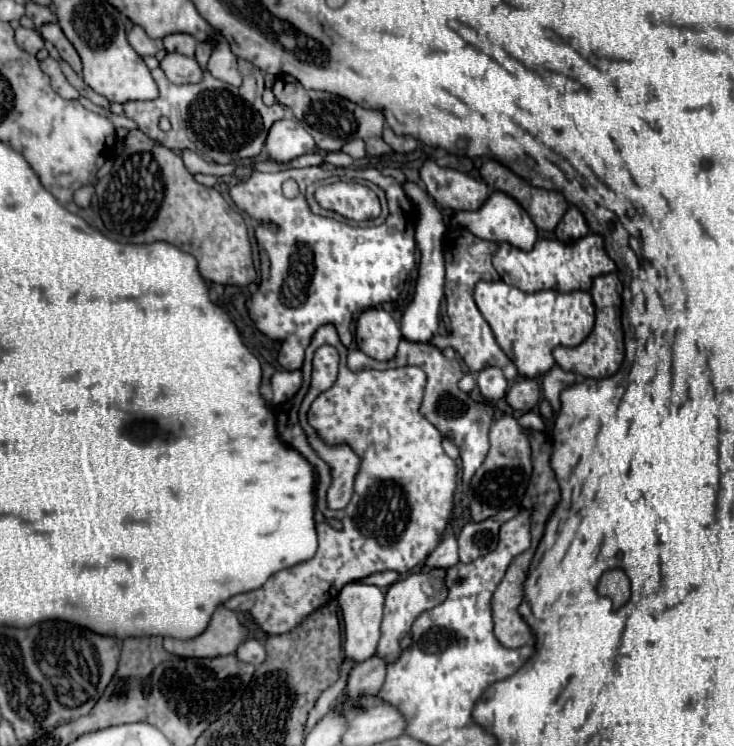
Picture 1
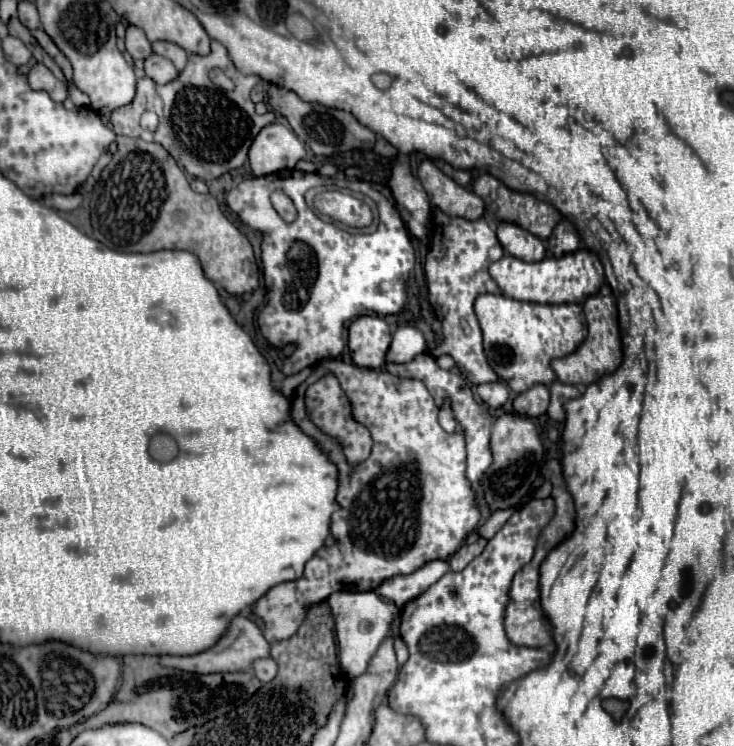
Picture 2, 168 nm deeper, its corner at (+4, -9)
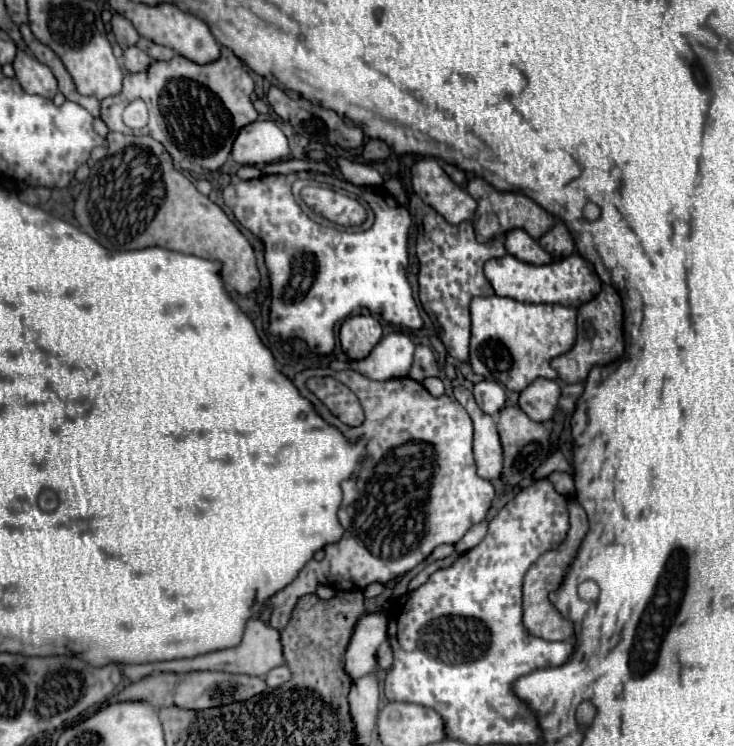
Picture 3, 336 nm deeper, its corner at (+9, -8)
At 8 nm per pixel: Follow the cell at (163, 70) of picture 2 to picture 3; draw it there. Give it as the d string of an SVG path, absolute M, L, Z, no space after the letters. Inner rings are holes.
M128 47L128 49L124 51L124 67L126 67L130 73L146 71L150 65L152 65L152 59L148 57L148 53L140 51L138 47Z

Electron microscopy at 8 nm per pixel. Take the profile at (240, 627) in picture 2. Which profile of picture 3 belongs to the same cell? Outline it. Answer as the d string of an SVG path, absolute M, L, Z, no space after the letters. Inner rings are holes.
M250 619L246 623L246 631L242 637L242 643L230 649L220 649L214 653L198 655L192 659L176 659L176 661L158 661L158 663L144 663L144 665L124 665L124 675L130 681L138 681L152 671L172 671L172 673L190 673L190 671L224 671L224 673L244 673L244 675L256 675L264 677L272 667L284 665L282 659L282 645L280 645L280 633L268 625L264 625L260 619Z

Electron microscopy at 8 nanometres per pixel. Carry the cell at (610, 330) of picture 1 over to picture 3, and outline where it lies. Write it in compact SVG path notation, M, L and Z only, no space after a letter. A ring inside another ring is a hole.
M604 287L592 301L584 303L578 309L578 339L574 347L558 355L550 361L550 365L558 371L558 377L564 383L584 383L588 371L594 365L608 365L616 361L624 353L624 337L622 337L622 303L618 293L612 287Z

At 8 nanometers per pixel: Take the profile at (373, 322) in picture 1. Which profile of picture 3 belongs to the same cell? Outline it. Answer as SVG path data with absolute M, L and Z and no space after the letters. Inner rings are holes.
M372 315L348 317L340 327L340 343L344 353L352 361L360 361L370 355L382 337L382 327Z

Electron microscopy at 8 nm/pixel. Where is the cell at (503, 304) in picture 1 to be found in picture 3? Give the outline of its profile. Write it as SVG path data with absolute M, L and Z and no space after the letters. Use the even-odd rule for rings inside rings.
M474 297L470 365L484 379L498 381L510 391L524 391L536 377L556 379L548 365L552 357L572 349L576 341L576 309L564 305L534 305L506 297Z

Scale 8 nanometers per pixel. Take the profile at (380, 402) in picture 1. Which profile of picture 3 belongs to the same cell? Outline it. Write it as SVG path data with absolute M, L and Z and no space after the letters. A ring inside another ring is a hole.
M329 367L318 369L306 369L294 379L294 385L300 389L300 393L312 403L312 407L318 411L318 415L340 429L340 433L350 441L358 443L358 439L366 439L366 457L362 459L362 467L356 473L356 477L344 481L344 501L338 511L340 525L344 527L344 535L338 543L330 543L324 547L326 557L322 561L310 559L300 575L284 587L280 593L270 597L272 615L270 615L270 627L282 631L288 621L290 613L298 601L298 597L316 593L318 585L330 585L336 591L362 591L370 583L388 583L396 581L400 575L412 571L420 561L424 561L436 545L440 543L456 543L472 525L480 523L494 499L494 487L476 475L476 465L472 457L472 421L466 413L466 409L452 397L432 397L426 387L414 379L402 377L402 379L388 379L388 381L372 381L364 377L362 373L354 369L344 371L332 371ZM330 376L340 379L348 389L356 391L360 397L362 409L364 409L364 423L356 429L350 429L348 425L340 423L304 385L308 377Z

